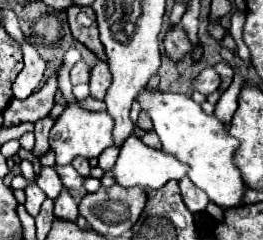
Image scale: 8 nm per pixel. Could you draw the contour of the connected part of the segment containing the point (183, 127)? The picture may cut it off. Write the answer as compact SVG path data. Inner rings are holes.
M143 91L139 95L139 103L143 111L147 111L149 117L153 119L153 129L163 143L163 151L189 165L187 177L201 191L205 191L215 205L223 209L241 207L247 189L241 171L233 163L233 155L239 147L239 141L229 135L227 127L215 115L203 113L201 105L197 105L187 95Z

